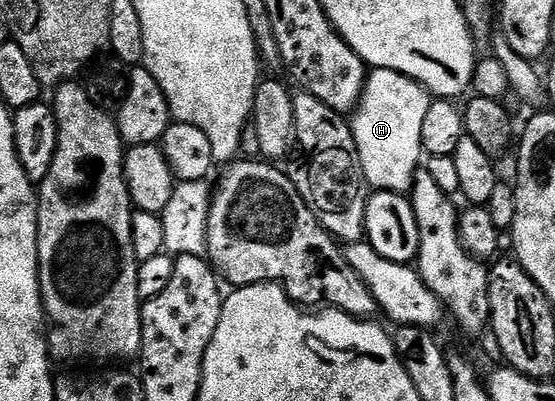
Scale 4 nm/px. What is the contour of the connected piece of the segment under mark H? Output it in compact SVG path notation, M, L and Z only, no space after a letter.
M375 69L368 74L359 103L349 119L368 188L410 192L415 172L421 167L419 158L425 155L421 128L432 102L429 92L407 75L389 69Z

